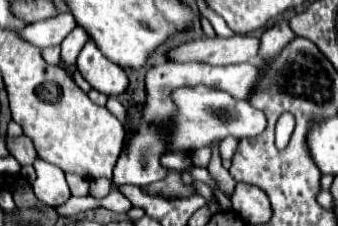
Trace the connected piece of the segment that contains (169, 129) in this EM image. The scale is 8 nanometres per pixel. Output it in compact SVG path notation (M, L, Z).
M189 86L189 88L179 88L171 92L171 100L177 106L175 122L171 120L169 124L155 124L155 122L145 122L141 116L141 106L129 106L125 108L125 146L123 154L119 154L119 160L113 170L113 182L115 184L135 184L135 186L145 186L151 182L161 180L167 175L167 168L159 164L161 156L171 152L171 150L187 150L195 152L199 148L211 146L215 140L223 140L227 136L235 138L249 138L257 136L265 130L265 114L261 110L255 110L247 100L235 100L231 94L207 86Z

